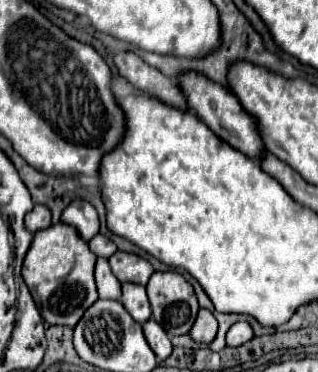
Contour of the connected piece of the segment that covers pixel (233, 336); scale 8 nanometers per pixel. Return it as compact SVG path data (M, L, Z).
M236 322L226 334L226 344L228 346L242 346L248 340L252 340L252 336L254 336L254 330L248 322Z

